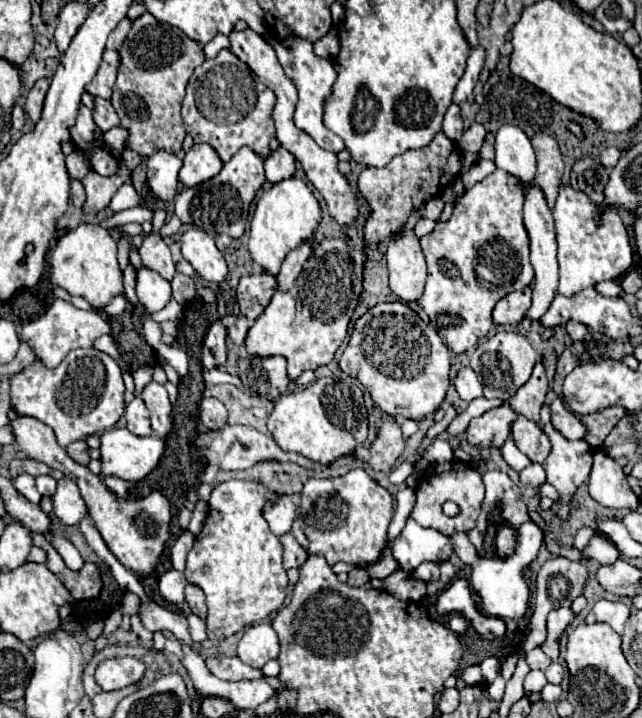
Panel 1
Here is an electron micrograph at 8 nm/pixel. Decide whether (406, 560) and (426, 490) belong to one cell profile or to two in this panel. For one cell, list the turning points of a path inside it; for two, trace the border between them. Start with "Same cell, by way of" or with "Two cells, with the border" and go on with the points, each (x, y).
Two cells, with the border (410, 517), (424, 528), (433, 528), (442, 534), (449, 535)

